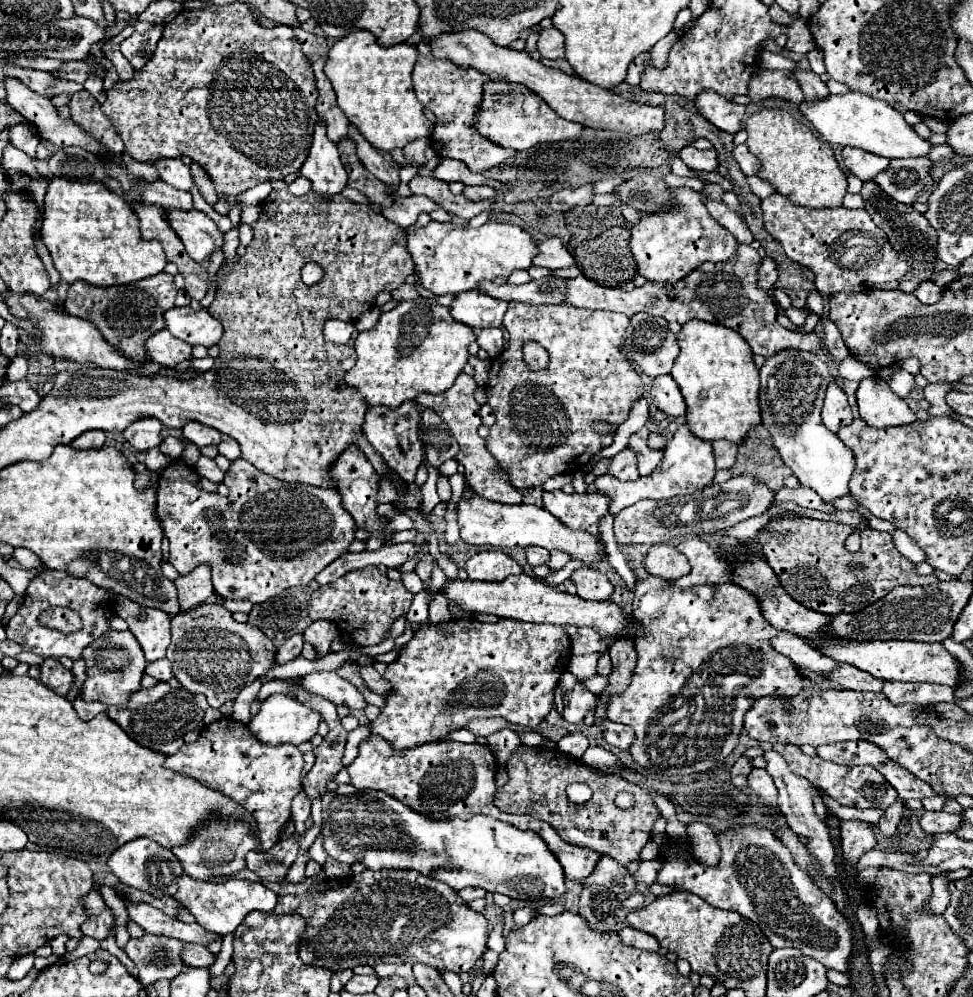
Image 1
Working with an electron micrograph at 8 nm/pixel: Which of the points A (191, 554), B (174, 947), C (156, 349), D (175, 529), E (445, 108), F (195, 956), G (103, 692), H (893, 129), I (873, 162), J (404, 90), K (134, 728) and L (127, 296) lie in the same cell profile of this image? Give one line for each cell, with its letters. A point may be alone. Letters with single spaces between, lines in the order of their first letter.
A D
B
C
E
F
G
H
I
J
K
L

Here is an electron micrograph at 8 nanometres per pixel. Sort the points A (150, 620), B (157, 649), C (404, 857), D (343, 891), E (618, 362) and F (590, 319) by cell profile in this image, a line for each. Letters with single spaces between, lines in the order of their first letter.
A B
C
D
E F

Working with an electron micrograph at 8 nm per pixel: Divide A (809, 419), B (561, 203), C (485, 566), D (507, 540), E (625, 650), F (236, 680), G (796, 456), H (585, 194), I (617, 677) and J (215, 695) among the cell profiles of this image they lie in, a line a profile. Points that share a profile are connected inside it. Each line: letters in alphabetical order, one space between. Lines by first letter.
A G
B H
C
D
E I
F J

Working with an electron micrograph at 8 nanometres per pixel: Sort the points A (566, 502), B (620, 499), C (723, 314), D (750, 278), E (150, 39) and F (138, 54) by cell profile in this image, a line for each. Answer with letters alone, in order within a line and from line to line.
A
B
C D
E F

